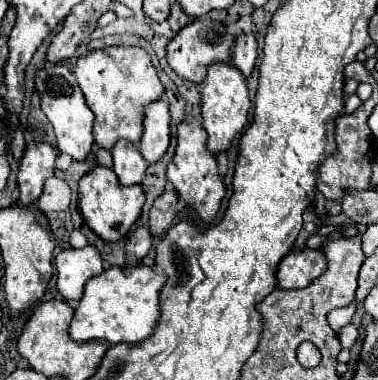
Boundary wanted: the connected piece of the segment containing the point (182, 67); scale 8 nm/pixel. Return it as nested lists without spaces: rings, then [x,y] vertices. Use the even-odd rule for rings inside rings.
[[[199,18],[189,22],[183,30],[177,32],[177,36],[167,44],[167,60],[169,66],[185,80],[201,84],[207,76],[207,66],[215,62],[229,62],[231,60],[231,46],[235,42],[235,34],[227,32],[227,26],[223,22],[211,20],[211,18]]]

